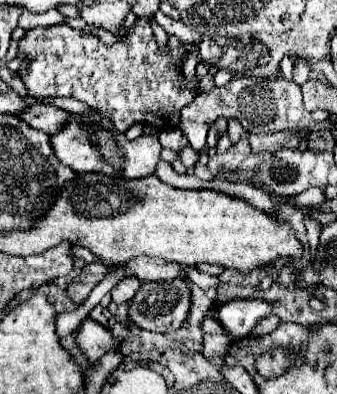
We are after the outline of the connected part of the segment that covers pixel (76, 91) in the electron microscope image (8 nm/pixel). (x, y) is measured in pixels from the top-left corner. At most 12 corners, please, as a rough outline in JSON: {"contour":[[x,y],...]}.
{"contour":[[139,18],[113,46],[67,24],[19,40],[33,98],[125,132],[171,130],[199,92]]}

